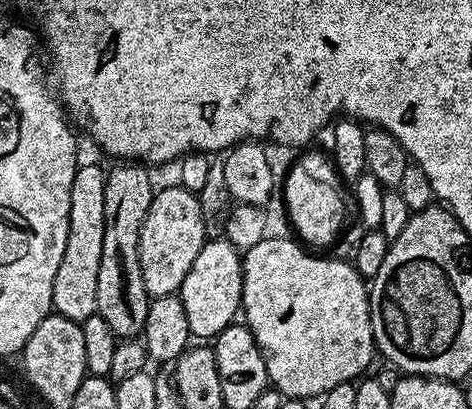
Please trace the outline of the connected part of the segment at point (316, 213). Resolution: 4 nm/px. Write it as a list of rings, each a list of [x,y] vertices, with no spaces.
[[[310,153],[306,161],[299,160],[284,178],[286,184],[286,213],[294,224],[297,240],[310,245],[330,245],[342,229],[346,217],[346,201],[338,190],[339,175],[329,156]]]

